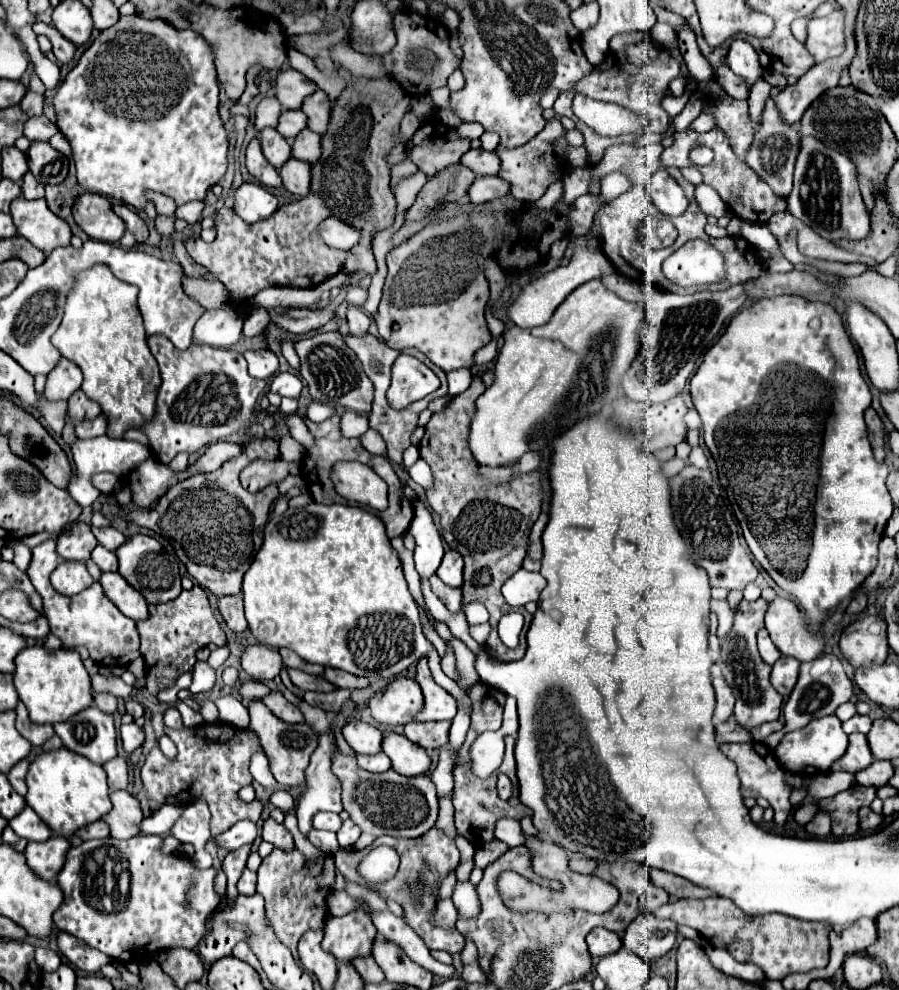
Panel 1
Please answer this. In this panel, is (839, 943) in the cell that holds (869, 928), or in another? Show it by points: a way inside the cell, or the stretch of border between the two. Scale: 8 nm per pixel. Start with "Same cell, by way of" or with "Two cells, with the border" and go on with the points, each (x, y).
Same cell, by way of (855, 938)

